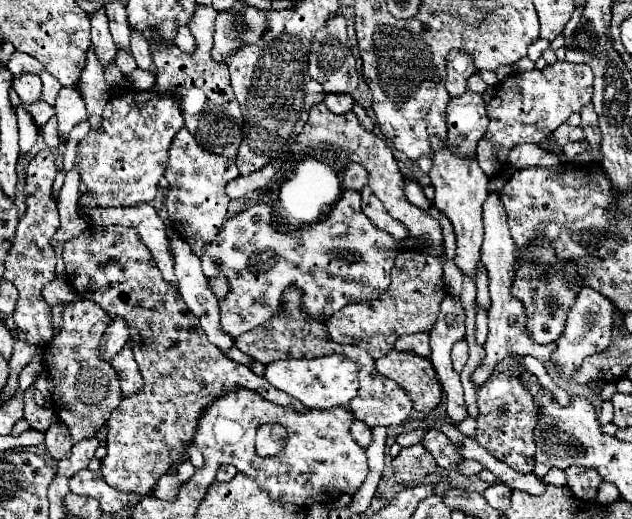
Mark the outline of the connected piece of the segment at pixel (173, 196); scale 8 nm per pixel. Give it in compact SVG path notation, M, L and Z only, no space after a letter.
M182 127L170 145L170 159L168 159L164 177L170 183L168 195L166 195L166 207L168 207L170 221L174 225L174 231L184 241L188 241L192 251L200 257L204 245L216 237L216 233L226 221L230 199L224 193L224 187L228 181L238 177L236 163L222 155L214 155L206 151L196 143L192 133L186 127Z

